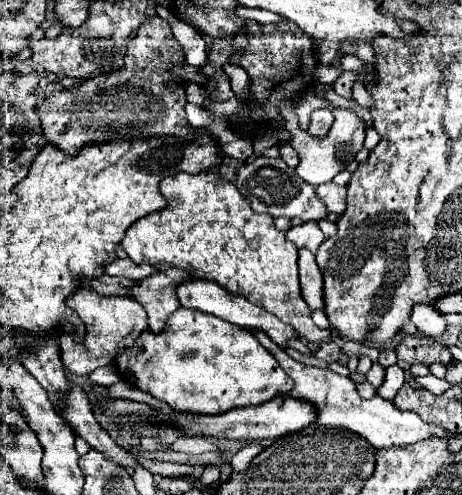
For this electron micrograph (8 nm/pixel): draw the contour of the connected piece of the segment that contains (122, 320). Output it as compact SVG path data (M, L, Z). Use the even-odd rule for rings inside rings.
M80 287L68 297L68 307L86 325L86 333L80 343L74 341L76 333L72 333L72 329L64 329L64 333L60 333L62 365L72 375L90 375L94 369L112 363L116 355L120 355L124 349L132 347L136 343L136 337L140 337L140 333L144 333L148 329L144 307L138 305L130 297L120 297L120 295L104 297L92 289Z

